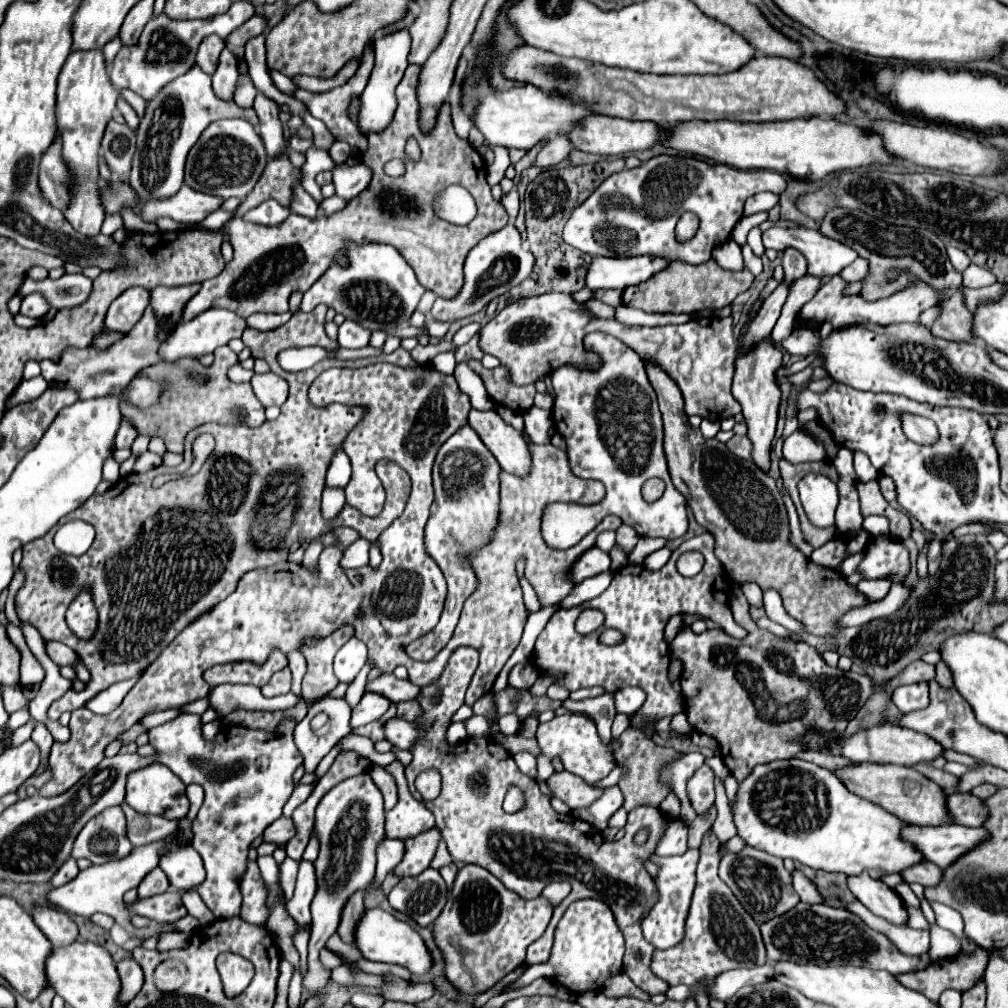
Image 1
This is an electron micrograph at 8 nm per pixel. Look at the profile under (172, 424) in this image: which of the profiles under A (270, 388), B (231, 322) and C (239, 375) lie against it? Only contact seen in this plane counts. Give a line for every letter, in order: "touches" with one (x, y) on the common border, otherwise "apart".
A: touches (255, 395)
B: touches (180, 358)
C: touches (233, 380)

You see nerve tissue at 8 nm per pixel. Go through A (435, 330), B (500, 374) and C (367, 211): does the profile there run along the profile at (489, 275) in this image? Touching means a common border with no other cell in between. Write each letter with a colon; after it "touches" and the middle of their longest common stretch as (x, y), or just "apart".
A: touches (438, 320)
B: apart
C: touches (464, 262)

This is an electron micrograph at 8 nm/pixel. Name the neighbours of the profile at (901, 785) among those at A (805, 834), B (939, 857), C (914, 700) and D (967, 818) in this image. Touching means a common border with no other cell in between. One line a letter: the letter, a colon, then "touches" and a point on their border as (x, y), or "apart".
A: touches (868, 800)
B: touches (929, 825)
C: apart
D: touches (948, 810)

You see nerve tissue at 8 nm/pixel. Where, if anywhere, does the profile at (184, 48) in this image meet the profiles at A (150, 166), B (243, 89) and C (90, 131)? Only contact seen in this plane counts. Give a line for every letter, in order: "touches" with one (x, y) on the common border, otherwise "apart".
A: touches (171, 80)
B: apart
C: touches (110, 80)

